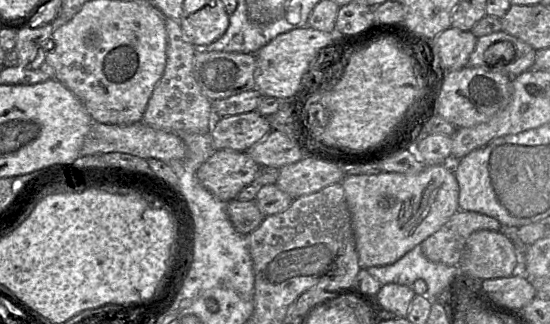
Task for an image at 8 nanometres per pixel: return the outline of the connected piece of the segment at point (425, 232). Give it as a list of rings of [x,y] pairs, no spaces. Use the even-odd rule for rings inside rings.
[[[451,163],[428,165],[416,174],[384,172],[376,175],[344,176],[341,184],[351,215],[356,250],[361,268],[393,264],[439,230],[458,210],[459,185]]]

